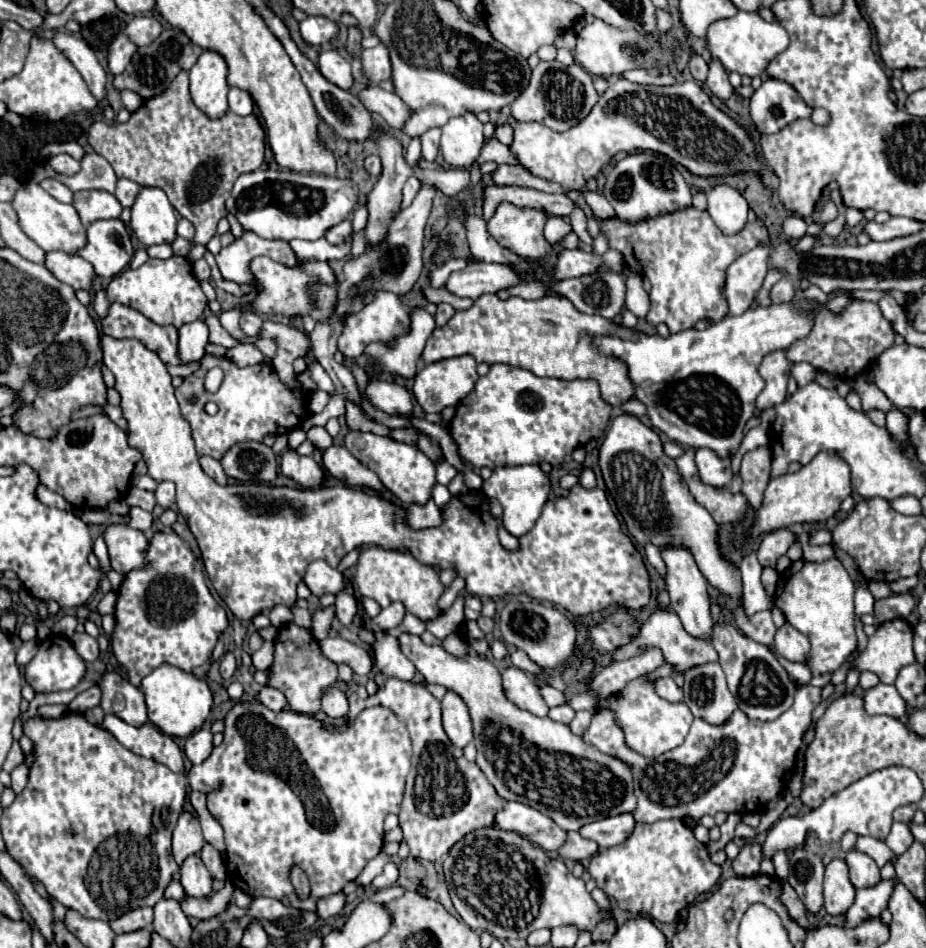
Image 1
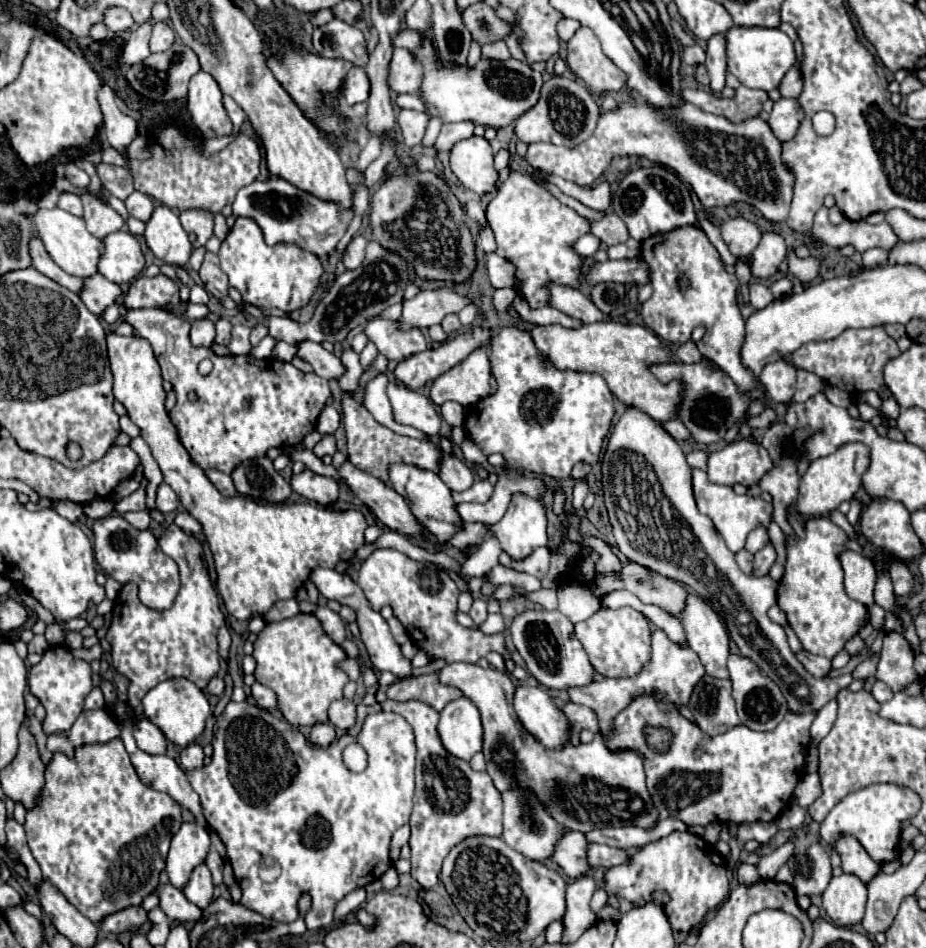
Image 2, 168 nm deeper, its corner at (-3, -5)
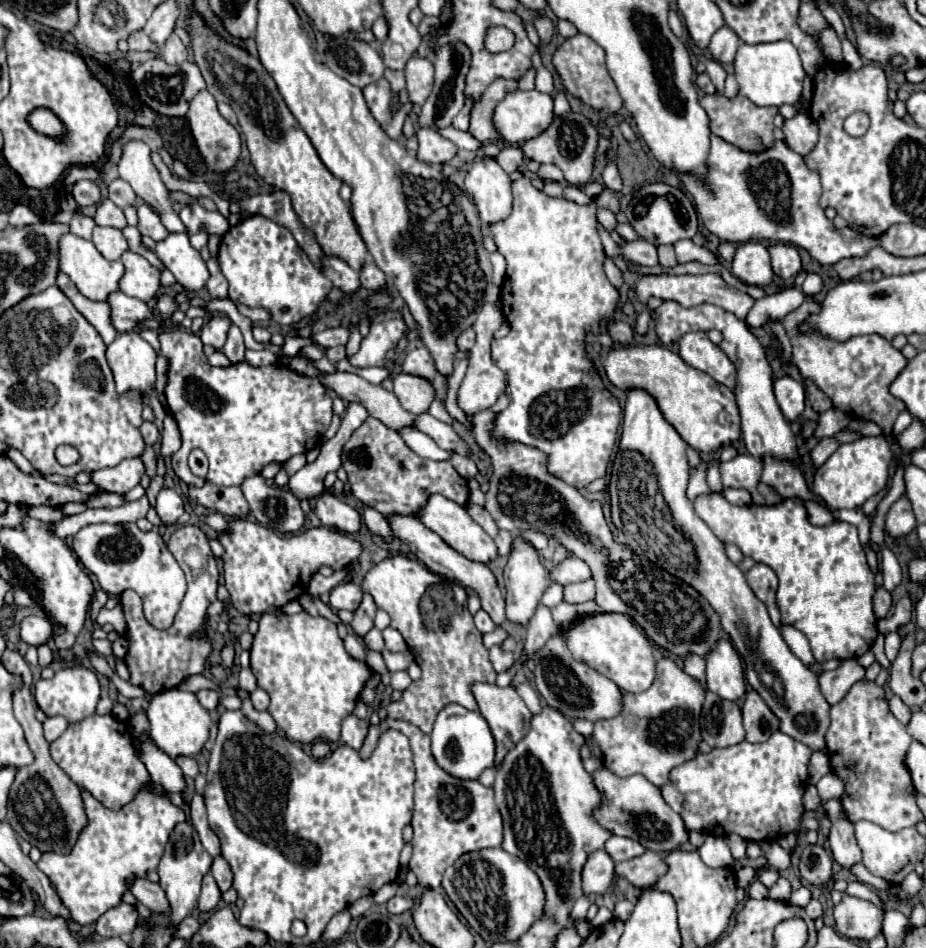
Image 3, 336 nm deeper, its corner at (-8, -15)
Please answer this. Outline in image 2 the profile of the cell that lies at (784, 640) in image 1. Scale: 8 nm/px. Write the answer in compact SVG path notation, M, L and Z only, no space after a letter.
M799 650L799 652L795 652L795 656L805 666L805 670L815 678L823 678L831 670L831 660L827 660L823 656L815 656L807 650Z

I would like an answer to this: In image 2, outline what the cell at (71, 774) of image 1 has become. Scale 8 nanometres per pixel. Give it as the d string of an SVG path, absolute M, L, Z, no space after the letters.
M113 738L105 744L81 744L75 748L73 758L63 752L53 754L45 768L45 784L37 806L27 810L23 828L29 848L43 870L43 878L83 916L99 924L115 912L141 906L143 900L157 890L171 838L181 828L181 806L167 792L147 786L137 776L121 738Z

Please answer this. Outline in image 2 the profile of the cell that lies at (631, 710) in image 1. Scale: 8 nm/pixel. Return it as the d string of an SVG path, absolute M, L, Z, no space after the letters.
M645 726L645 736L647 736L647 744L653 752L665 754L671 748L671 740L673 734L669 728L657 728L657 726Z

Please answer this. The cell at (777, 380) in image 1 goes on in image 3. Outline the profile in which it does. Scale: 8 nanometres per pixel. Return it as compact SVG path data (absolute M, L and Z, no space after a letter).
M784 376L774 382L774 394L786 420L790 422L798 420L798 416L804 412L804 400L806 400L804 384L792 376Z

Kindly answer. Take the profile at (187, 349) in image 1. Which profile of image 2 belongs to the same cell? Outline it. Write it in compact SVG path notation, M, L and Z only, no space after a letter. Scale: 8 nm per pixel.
M207 318L203 320L195 320L191 324L191 344L193 346L213 346L213 338L215 338L215 324Z

